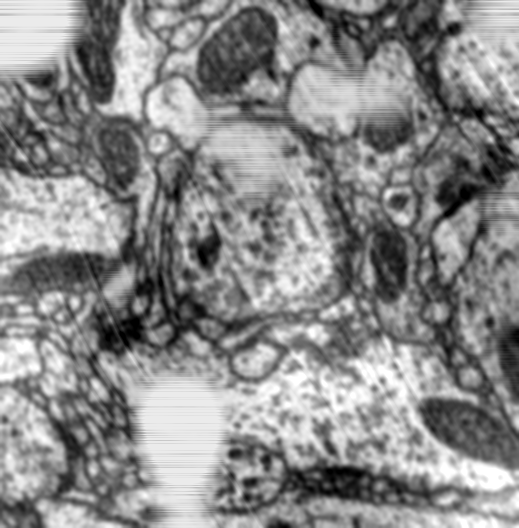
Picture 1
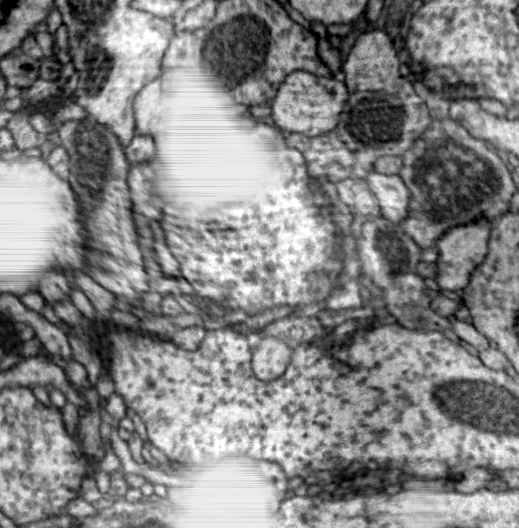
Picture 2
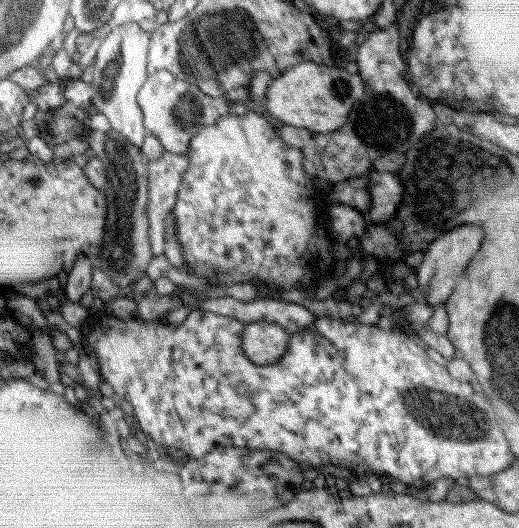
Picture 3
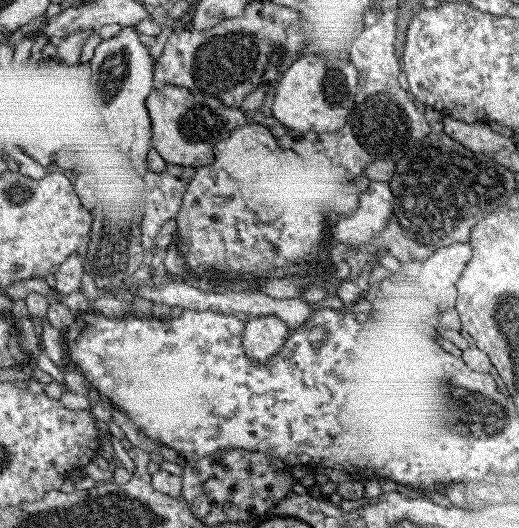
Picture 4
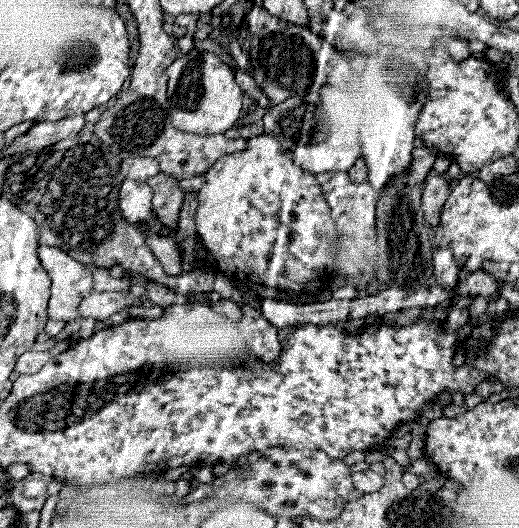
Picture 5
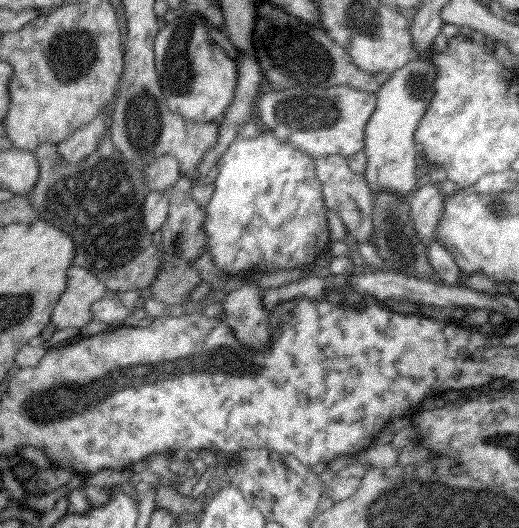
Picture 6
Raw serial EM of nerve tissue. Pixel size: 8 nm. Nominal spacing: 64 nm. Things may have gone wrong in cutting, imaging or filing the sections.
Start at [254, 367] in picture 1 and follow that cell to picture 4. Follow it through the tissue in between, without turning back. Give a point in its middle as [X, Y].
[263, 335]

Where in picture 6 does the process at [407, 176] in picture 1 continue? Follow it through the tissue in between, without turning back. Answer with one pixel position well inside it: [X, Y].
[159, 176]

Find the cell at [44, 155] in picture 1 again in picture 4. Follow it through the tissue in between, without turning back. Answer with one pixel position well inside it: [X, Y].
[27, 167]

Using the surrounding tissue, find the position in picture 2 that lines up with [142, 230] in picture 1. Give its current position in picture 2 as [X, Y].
[130, 235]

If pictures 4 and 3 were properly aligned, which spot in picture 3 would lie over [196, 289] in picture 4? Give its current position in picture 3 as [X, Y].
[196, 288]

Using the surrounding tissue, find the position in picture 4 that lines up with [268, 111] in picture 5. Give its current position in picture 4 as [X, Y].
[242, 110]

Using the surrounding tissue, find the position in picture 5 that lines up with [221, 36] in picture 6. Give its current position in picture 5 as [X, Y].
[233, 61]

